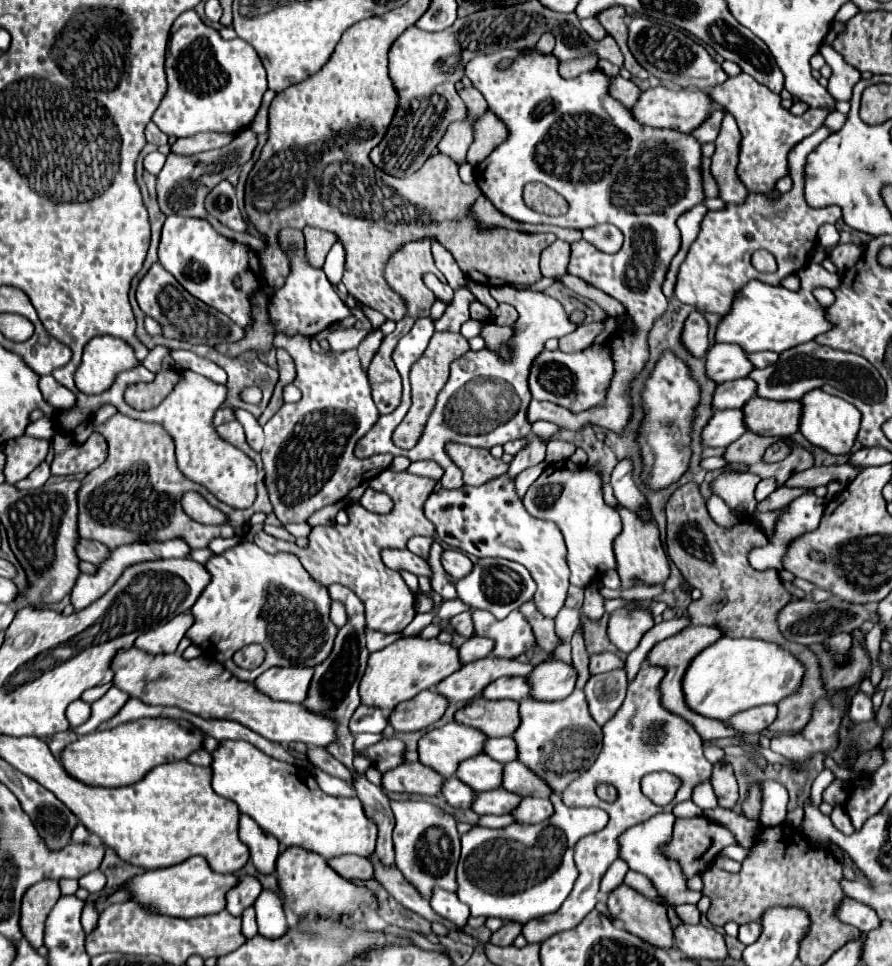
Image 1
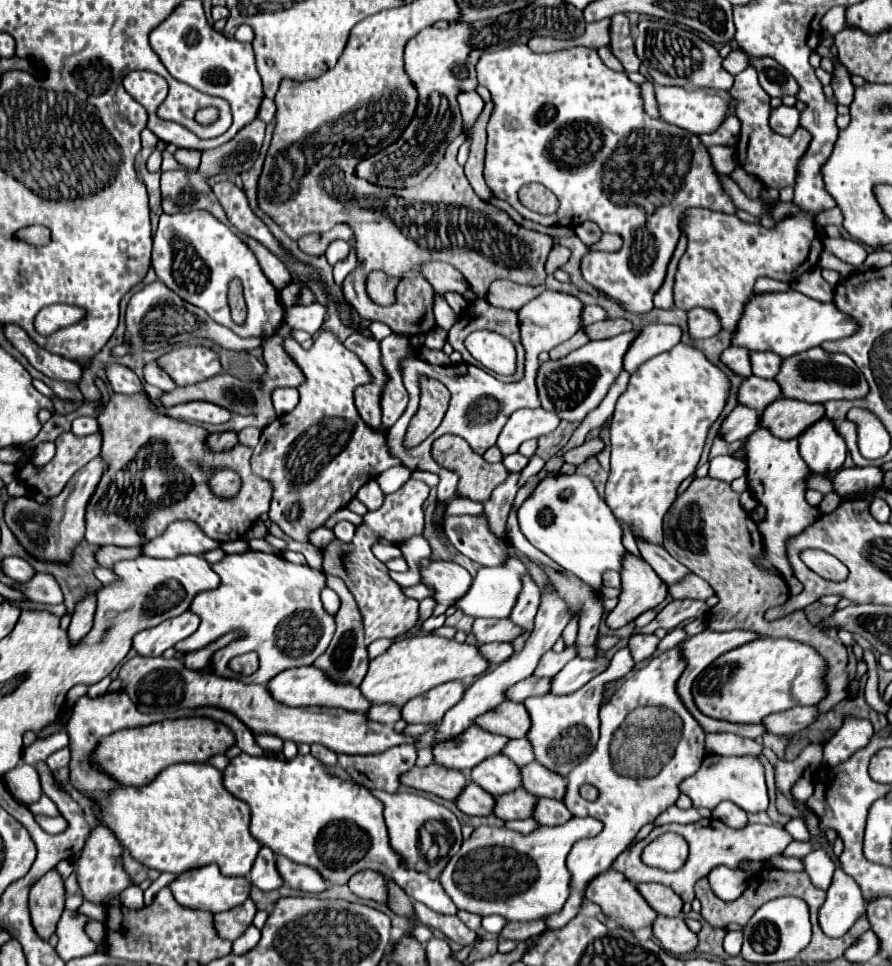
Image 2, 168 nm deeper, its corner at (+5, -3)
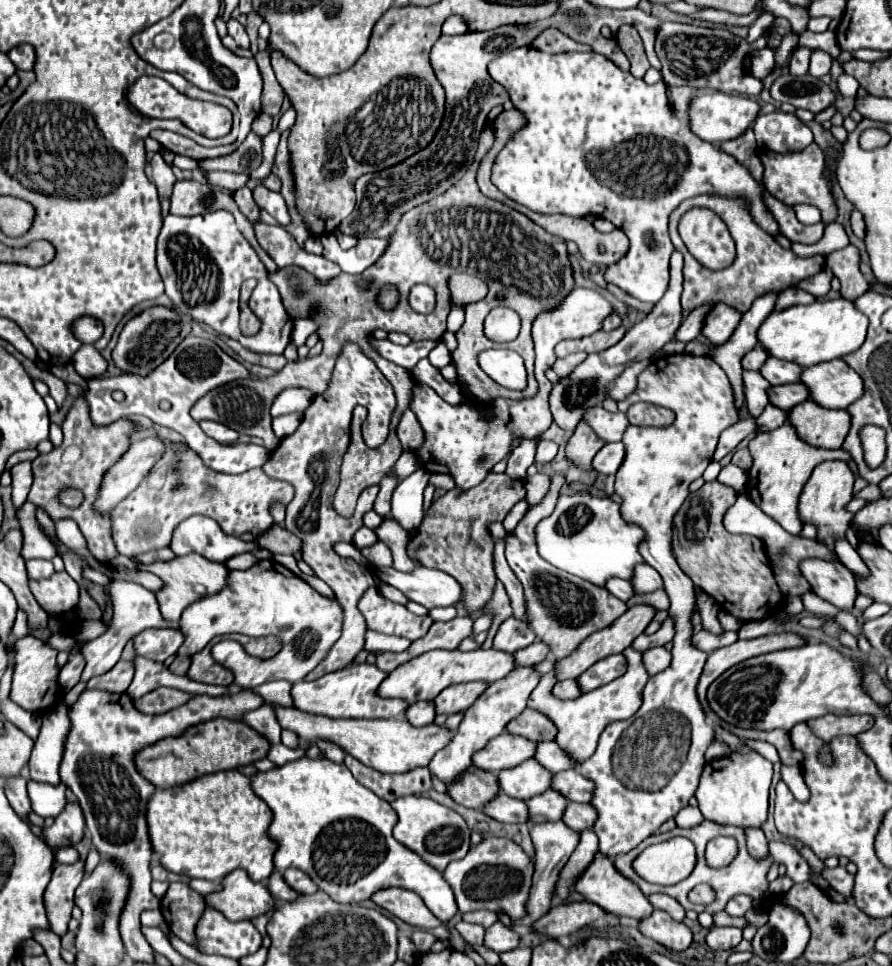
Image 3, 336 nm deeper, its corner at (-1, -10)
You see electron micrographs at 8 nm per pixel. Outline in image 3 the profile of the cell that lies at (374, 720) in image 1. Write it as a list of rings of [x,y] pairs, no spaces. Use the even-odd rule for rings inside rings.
[[[416,702],[416,704],[410,704],[406,710],[404,710],[404,718],[412,724],[412,726],[426,726],[434,720],[434,706],[432,702]]]

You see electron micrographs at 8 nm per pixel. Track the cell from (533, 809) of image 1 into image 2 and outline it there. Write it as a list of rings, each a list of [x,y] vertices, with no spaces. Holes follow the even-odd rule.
[[[538,799],[536,809],[534,809],[534,819],[540,825],[562,825],[572,817],[572,813],[568,811],[568,807],[564,805],[564,801],[558,799]]]

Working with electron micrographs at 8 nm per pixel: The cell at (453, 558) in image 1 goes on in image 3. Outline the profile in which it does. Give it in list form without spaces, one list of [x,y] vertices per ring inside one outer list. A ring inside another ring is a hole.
[[[418,564],[410,574],[398,572],[393,567],[378,568],[376,574],[394,588],[402,590],[412,602],[418,602],[426,608],[446,608],[462,602],[462,586],[442,570]]]

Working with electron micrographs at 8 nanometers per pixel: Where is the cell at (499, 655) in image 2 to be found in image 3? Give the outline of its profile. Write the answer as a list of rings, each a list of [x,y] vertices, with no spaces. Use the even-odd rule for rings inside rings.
[[[536,640],[532,646],[526,646],[526,648],[518,650],[518,652],[514,652],[512,656],[514,656],[516,666],[528,666],[528,664],[542,662],[546,658],[546,654],[548,654],[548,646],[544,642],[540,642],[540,640]]]

